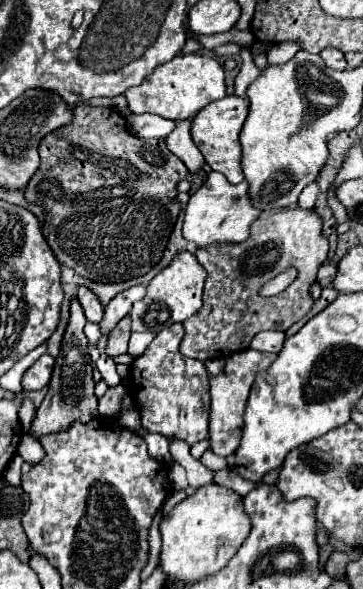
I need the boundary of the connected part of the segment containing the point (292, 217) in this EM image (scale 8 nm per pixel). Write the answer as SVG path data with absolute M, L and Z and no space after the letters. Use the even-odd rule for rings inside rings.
M299 206L269 216L263 212L263 216L253 222L251 238L237 246L209 246L197 250L195 256L207 272L203 306L183 322L185 336L179 346L181 354L201 362L209 356L225 358L233 352L245 350L251 336L261 330L285 332L309 312L313 304L309 286L317 278L317 268L327 260L327 250L329 246L321 234L321 218L317 218L315 210L303 210ZM287 268L295 268L297 278L281 294L263 298L259 294L261 286Z

